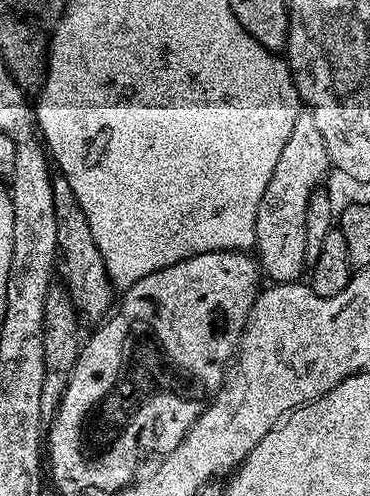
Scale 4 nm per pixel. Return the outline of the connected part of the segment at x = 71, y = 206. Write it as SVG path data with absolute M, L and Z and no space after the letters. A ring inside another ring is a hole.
M59 177L53 182L53 209L57 221L57 245L61 256L61 275L65 280L65 286L71 295L75 310L79 312L84 320L95 319L99 321L112 310L113 284L107 276L105 261L97 249L97 239L89 229L89 221L81 209L79 199L74 196L69 181Z

